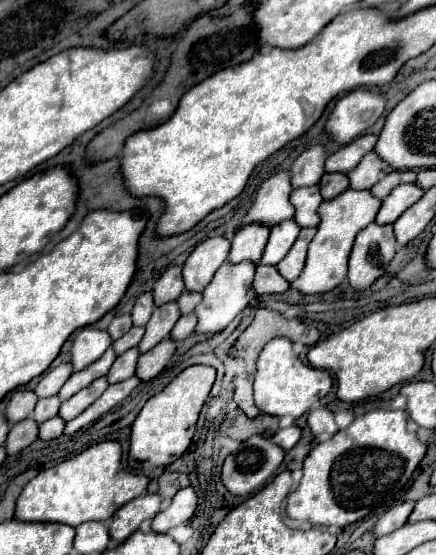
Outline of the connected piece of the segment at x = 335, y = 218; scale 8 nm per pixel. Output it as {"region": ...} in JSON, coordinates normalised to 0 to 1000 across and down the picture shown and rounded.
{"region":[[[796,341],[768,359],[741,362],[732,369],[732,387],[736,402],[727,409],[727,423],[709,438],[709,456],[700,470],[700,488],[667,510],[681,524],[700,532],[722,532],[722,528],[745,528],[764,517],[773,517],[791,499],[796,499],[796,467],[814,434],[814,423],[842,409],[846,402],[860,398],[860,387],[874,373],[874,362],[851,348],[851,344],[819,344],[819,341]]]}

